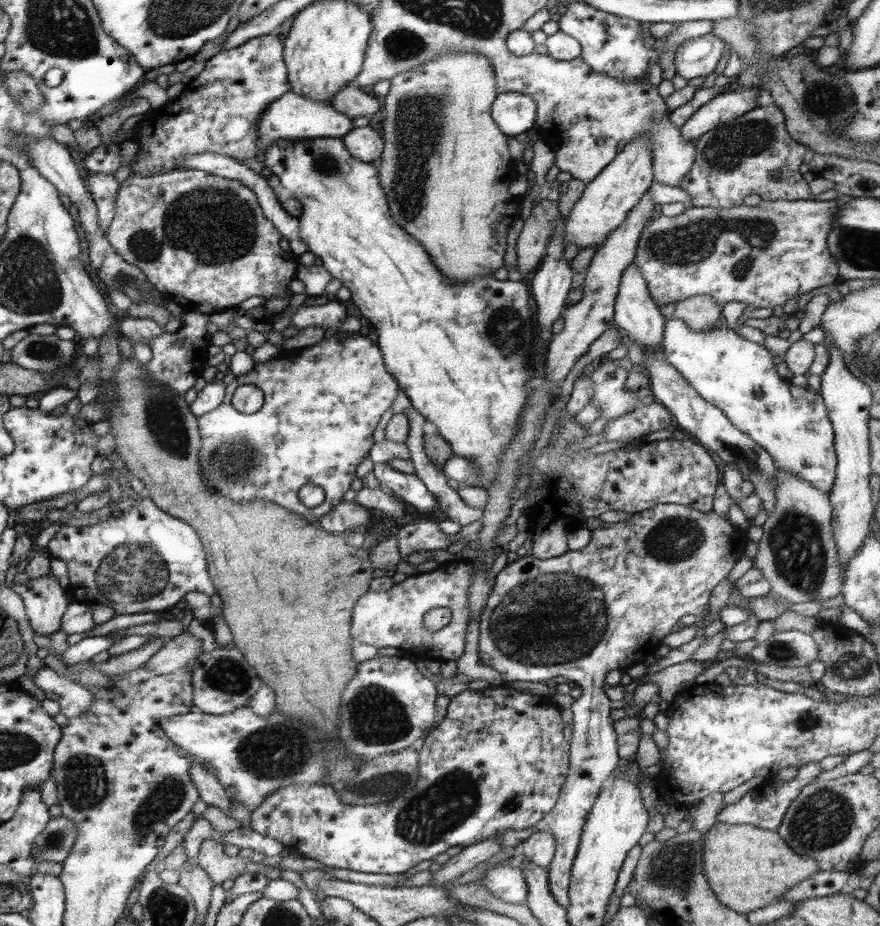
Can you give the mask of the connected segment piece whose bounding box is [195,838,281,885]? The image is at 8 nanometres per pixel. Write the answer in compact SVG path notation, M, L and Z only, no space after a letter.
M213 838L203 840L200 852L195 859L197 865L213 879L215 885L221 885L224 880L230 880L230 878L237 879L244 873L265 874L269 879L278 878L281 875L281 870L272 869L273 866L266 867L251 859L226 855L223 845Z

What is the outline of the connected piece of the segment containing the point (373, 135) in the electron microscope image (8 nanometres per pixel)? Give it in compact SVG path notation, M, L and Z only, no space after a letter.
M370 125L348 131L341 140L350 156L364 163L373 163L381 158L384 150L382 136Z

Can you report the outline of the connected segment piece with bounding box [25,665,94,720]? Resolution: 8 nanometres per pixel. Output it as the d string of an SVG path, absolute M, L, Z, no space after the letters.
M46 665L41 667L34 677L28 675L28 672L25 675L44 692L46 698L60 704L60 712L68 720L85 714L94 702L94 696L90 690L86 690L86 687L72 682L69 678L58 676Z

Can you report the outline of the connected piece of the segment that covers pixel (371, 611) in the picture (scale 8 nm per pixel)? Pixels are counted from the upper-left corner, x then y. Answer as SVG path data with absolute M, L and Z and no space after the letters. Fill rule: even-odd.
M448 560L433 571L398 577L390 590L374 592L369 589L354 604L350 634L356 642L374 646L396 648L413 655L416 660L436 662L456 661L464 655L465 637L470 615L469 590L473 583L474 564L467 560ZM448 608L451 620L442 630L429 633L424 629L424 616L430 610Z

